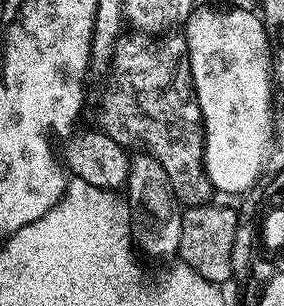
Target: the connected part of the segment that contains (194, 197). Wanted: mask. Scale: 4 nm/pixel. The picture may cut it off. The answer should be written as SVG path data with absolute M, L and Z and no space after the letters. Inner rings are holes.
M122 35L117 40L111 64L115 76L129 77L129 81L113 77L106 83L97 105L96 124L100 132L116 141L122 140L121 129L126 129L147 144L144 146L148 152L159 159L163 171L171 175L171 187L175 187L182 206L206 204L215 190L205 170L205 124L193 90L188 56L180 55L172 61L149 53L141 61L142 38L132 36Z

